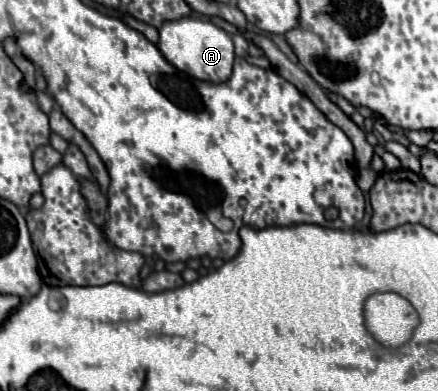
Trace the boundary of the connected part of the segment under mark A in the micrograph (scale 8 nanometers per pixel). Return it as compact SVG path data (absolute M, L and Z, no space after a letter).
M179 18L179 20L167 20L159 28L159 50L163 56L181 72L197 78L197 80L209 80L209 82L225 82L231 76L233 68L233 40L231 36L205 20L199 18Z

